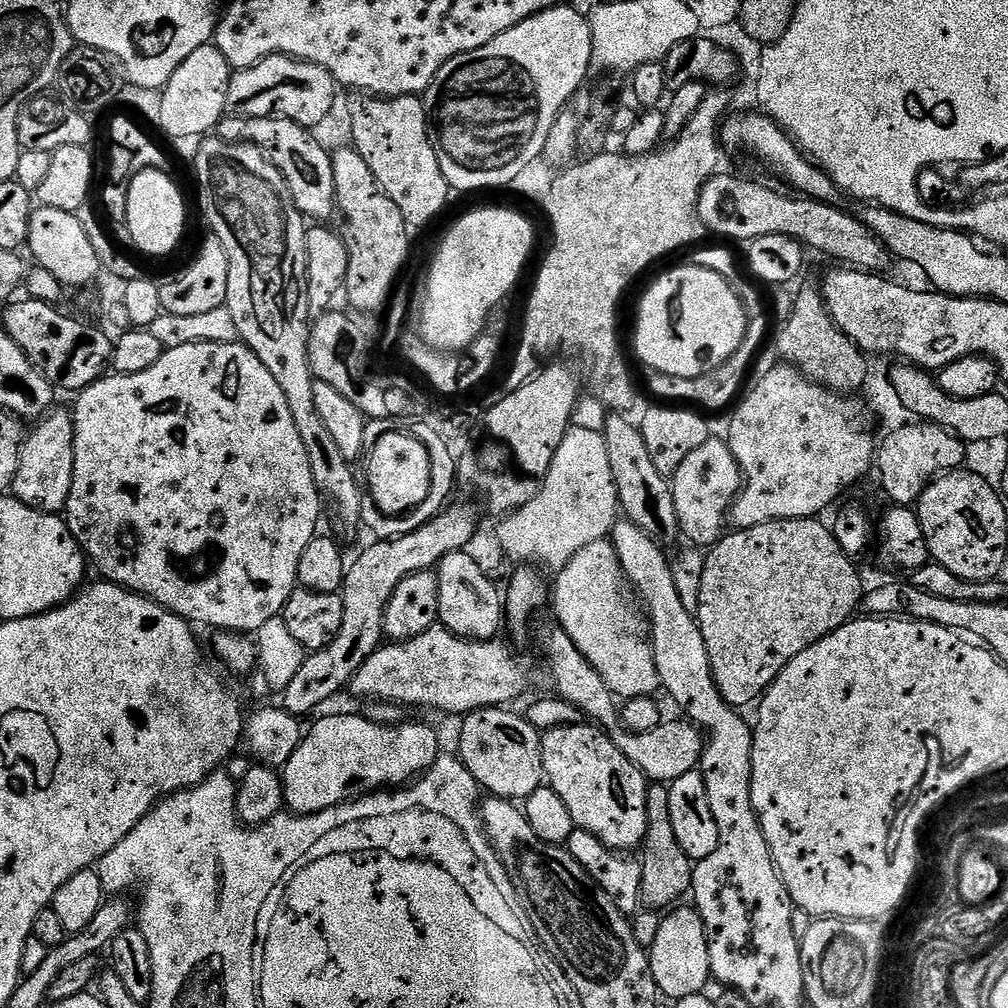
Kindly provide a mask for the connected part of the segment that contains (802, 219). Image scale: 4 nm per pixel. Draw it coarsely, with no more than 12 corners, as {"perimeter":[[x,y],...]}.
{"perimeter":[[717,174],[698,220],[751,242],[798,240],[856,270],[894,257],[836,204]]}

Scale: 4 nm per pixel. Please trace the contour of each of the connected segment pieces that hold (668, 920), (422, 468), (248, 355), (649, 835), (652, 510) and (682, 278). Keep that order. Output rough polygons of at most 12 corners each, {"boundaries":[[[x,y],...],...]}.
{"boundaries":[[[673,907],[648,952],[656,991],[672,1002],[712,980],[695,907]],[[386,436],[362,457],[362,502],[414,518],[428,500],[428,459],[387,456]],[[242,342],[75,397],[105,581],[255,634],[322,493]],[[668,784],[646,794],[641,905],[671,909],[694,862],[670,823]],[[637,425],[602,427],[620,512],[656,540],[680,532],[669,477]],[[664,272],[636,316],[636,356],[698,379],[748,333],[722,274]]]}

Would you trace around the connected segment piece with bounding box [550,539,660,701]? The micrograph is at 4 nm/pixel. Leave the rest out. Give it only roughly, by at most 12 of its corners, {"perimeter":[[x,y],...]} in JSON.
{"perimeter":[[602,539],[559,569],[559,627],[613,697],[652,696],[650,625]]}

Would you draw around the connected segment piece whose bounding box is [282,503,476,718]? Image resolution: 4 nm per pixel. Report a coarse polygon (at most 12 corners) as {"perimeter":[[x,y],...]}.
{"perimeter":[[453,503],[345,569],[338,638],[282,694],[297,718],[347,689],[384,640],[399,582],[476,536]]}

